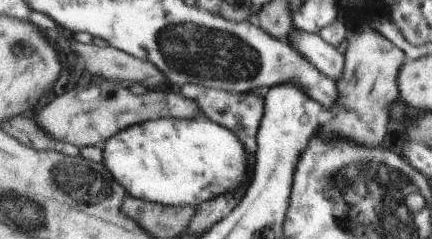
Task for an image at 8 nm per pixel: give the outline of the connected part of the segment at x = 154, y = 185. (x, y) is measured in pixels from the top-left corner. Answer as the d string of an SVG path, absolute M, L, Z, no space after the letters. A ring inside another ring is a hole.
M206 116L196 117L196 118L163 118L156 119L153 121L145 122L142 125L134 125L133 127L128 127L124 131L120 131L117 135L110 137L103 146L103 163L110 169L110 172L114 175L114 178L126 189L128 194L132 197L139 199L148 199L149 201L160 203L163 205L170 205L173 207L185 207L185 206L195 206L198 207L200 204L206 202L207 200L216 198L221 194L237 191L240 187L244 187L244 182L248 180L248 186L250 186L250 179L248 176L248 152L244 148L244 144L240 142L240 138L236 132L231 131L229 128L210 120Z

